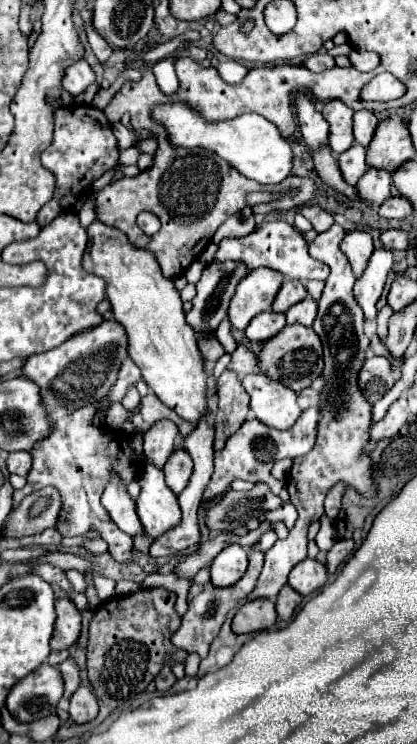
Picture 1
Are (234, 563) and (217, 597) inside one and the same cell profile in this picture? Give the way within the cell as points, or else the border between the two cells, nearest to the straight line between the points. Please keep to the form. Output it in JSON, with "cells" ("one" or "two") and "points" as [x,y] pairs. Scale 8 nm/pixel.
{"cells":"two","points":[[210,582],[213,586],[228,588],[241,580],[248,568],[248,550]]}

